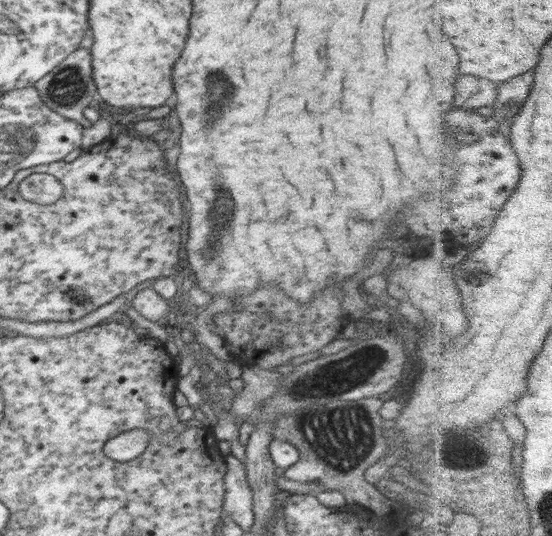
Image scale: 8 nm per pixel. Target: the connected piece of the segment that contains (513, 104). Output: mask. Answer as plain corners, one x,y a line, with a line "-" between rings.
528,72
524,76
518,76
514,80
508,80
499,84
501,92
499,99
494,104
495,116
501,121
509,120
513,123
522,112
527,98
535,85
536,72

